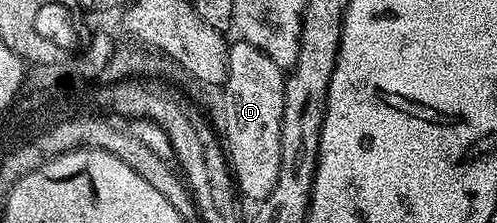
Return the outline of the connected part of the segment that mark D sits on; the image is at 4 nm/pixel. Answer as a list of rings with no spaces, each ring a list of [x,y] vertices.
[[[240,40],[234,41],[229,47],[227,68],[229,75],[223,83],[225,103],[221,106],[221,114],[225,117],[223,142],[227,147],[227,161],[236,189],[240,193],[242,190],[253,204],[260,204],[264,198],[271,196],[271,188],[275,188],[275,180],[279,180],[279,140],[283,128],[283,96],[287,74],[271,60],[271,56]]]

